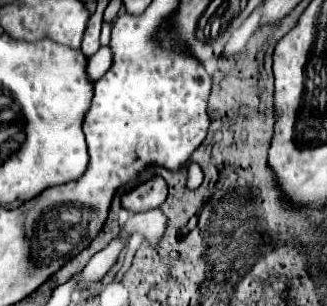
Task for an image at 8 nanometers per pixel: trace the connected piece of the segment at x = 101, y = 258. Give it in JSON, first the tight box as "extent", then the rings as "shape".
{"extent":[80,238,124,286],"shape":[[[116,238],[116,240],[112,240],[104,250],[100,250],[98,254],[94,254],[92,260],[88,262],[88,266],[84,268],[82,276],[80,276],[82,286],[100,280],[100,278],[108,272],[108,268],[116,262],[122,246],[124,246],[124,238]]]}

